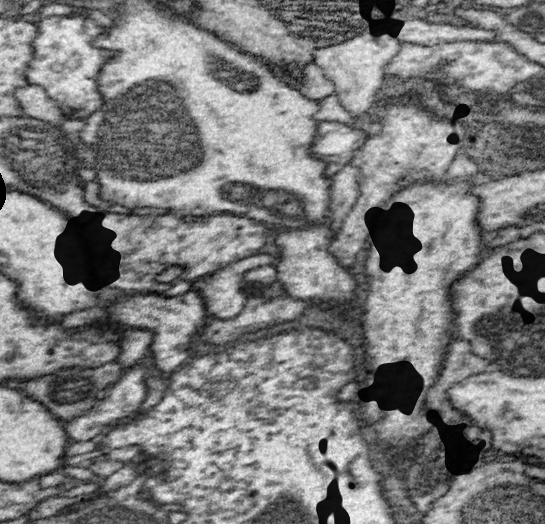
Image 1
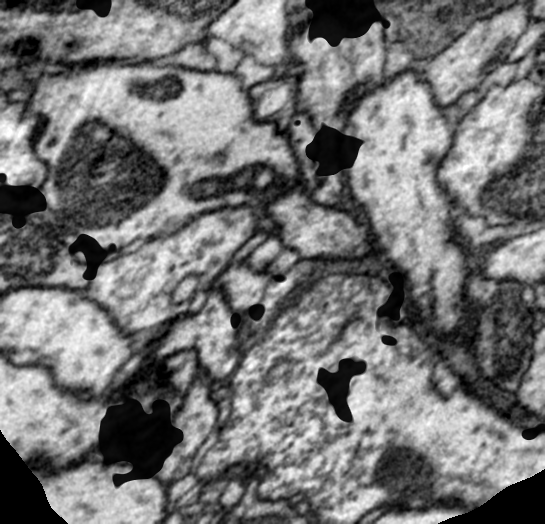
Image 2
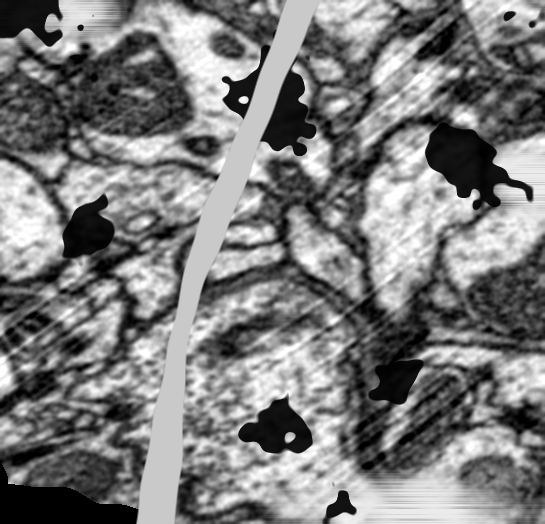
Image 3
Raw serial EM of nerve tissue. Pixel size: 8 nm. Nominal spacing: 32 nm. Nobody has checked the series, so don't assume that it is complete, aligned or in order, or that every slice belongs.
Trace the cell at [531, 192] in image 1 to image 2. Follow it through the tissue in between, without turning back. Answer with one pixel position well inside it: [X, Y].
[450, 75]

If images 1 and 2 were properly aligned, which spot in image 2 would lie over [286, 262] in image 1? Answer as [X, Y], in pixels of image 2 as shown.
[282, 230]

